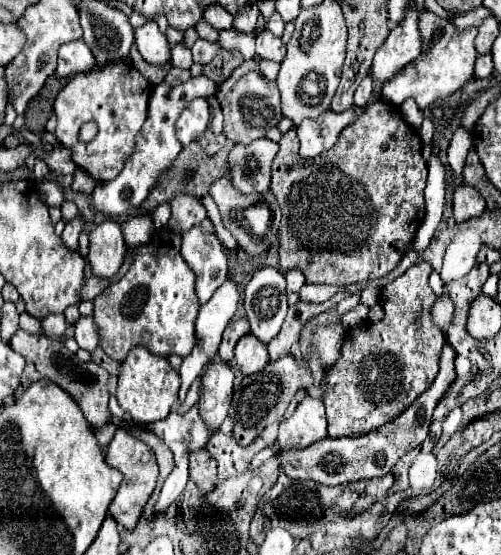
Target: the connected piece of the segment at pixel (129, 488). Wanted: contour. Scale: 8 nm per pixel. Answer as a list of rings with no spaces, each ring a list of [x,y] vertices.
[[[118,428],[108,450],[106,450],[106,464],[116,468],[122,474],[122,484],[110,504],[112,518],[122,524],[126,530],[134,530],[138,520],[142,518],[142,510],[152,496],[158,480],[158,464],[154,458],[154,452],[140,440],[136,440],[132,434],[128,434],[124,428]]]

